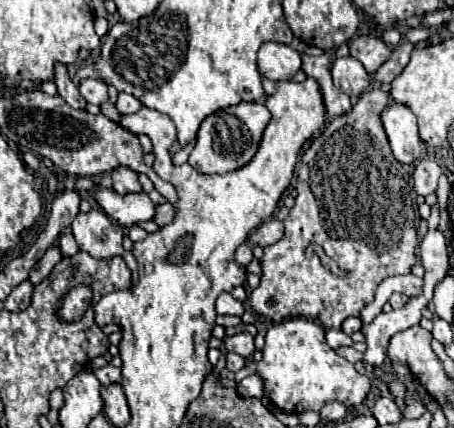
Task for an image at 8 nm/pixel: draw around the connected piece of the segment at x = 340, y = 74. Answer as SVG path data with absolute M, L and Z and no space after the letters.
M351 56L337 58L331 66L331 76L333 76L333 84L341 88L351 100L359 98L359 94L365 92L371 84L371 78L365 72L363 64Z

